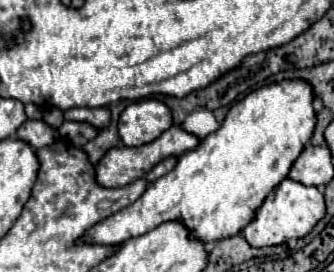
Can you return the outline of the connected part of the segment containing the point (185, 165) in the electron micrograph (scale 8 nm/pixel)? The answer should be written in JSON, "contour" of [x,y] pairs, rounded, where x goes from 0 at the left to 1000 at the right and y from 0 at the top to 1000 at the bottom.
{"contour":[[[844,298],[754,335],[743,357],[731,357],[719,379],[707,379],[689,401],[653,482],[641,482],[635,496],[599,518],[593,548],[551,563],[533,585],[533,607],[503,643],[449,673],[437,702],[389,761],[275,827],[234,879],[234,893],[335,908],[371,893],[377,879],[431,864],[497,813],[539,813],[563,842],[569,879],[605,893],[635,893],[713,864],[719,842],[754,813],[766,761],[796,732],[796,717],[844,658],[856,658],[874,599],[886,592],[910,533],[928,518],[946,460],[946,415],[934,401],[934,371],[940,371],[940,342],[928,327],[928,305],[916,298]]]}

